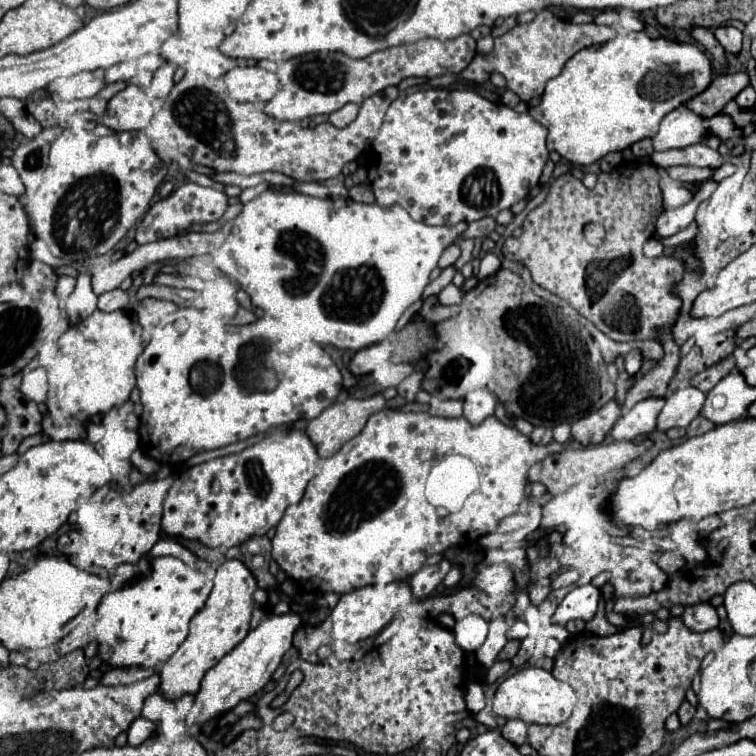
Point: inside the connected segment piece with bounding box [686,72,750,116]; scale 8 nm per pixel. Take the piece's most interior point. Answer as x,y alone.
723,89

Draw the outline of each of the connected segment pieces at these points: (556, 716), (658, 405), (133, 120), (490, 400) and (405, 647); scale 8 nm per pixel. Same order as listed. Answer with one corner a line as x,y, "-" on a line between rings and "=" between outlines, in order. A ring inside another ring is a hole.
522,668
510,678
506,678
496,694
494,694
494,714
502,718
520,718
526,724
536,722
536,724
562,724
572,708
576,704
576,694
574,690
566,684
556,680
548,670
544,668
=
646,398
638,402
632,410
622,414
614,428
610,430
610,436
614,440
634,440
638,436
648,436
656,430
656,420
660,410
664,408
664,398
=
128,84
108,102
106,112
102,114
102,124
112,128
114,132
142,130
152,120
152,114
152,104
142,88
=
474,390
464,396
464,418
470,424
480,424
484,418
494,414
494,408
498,404
496,394
486,390
=
406,618
386,644
372,650
368,660
352,662
346,670
330,668
326,662
310,664
302,658
294,660
278,686
256,702
256,714
264,724
272,724
278,714
292,712
294,724
288,730
292,738
318,736
352,742
374,754
398,754
414,748
428,734
430,726
448,712
462,712
466,708
465,658
450,628
430,618
-
294,670
304,672
302,684
284,706
270,708
270,702
286,688
288,676

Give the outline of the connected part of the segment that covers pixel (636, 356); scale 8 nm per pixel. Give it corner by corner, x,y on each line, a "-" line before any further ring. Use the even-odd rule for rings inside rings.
632,350
628,356
626,356
626,370
628,374
636,374
642,366
642,356
638,350

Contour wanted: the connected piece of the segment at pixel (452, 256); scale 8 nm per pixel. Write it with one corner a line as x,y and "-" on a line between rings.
452,244
452,246
448,246
448,248
444,250
444,254
442,254
438,266
440,266
440,268
452,266
452,264
458,260
458,256
460,256
460,246
458,246
458,244

